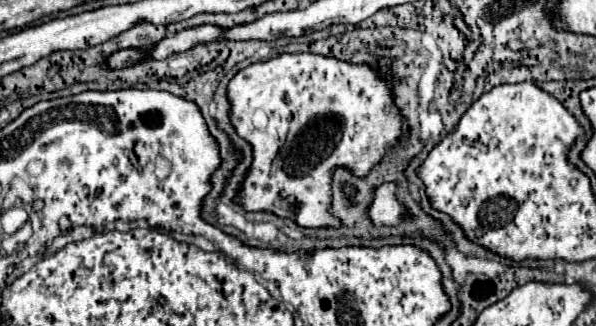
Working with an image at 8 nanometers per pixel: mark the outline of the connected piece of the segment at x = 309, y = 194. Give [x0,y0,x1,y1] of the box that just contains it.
[227,53,411,229]

